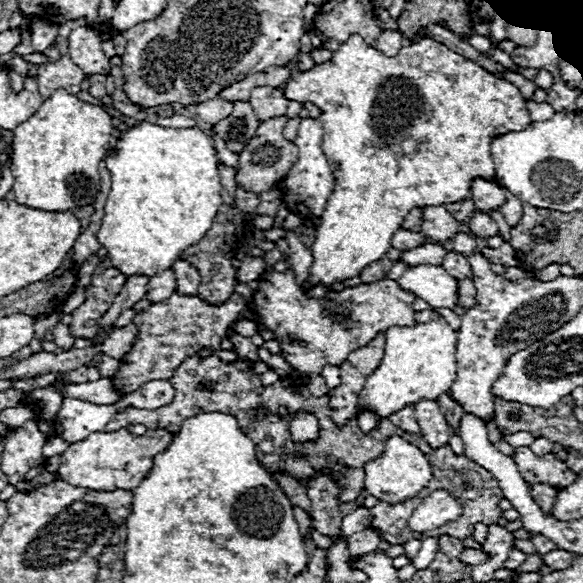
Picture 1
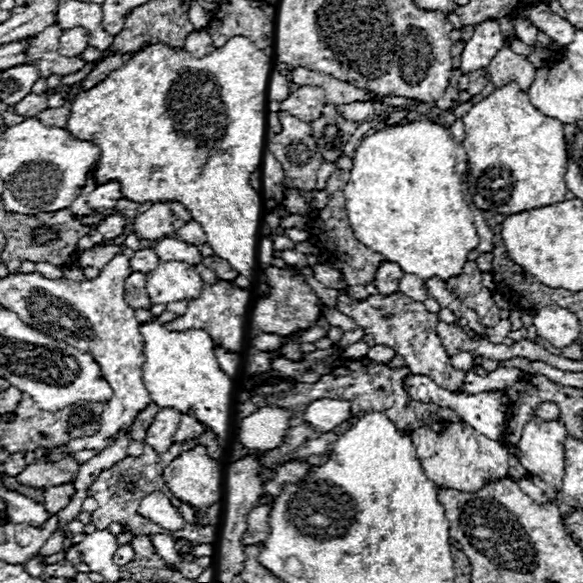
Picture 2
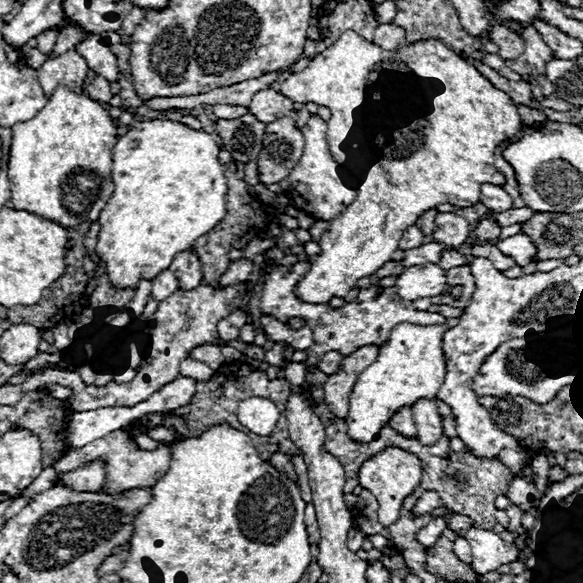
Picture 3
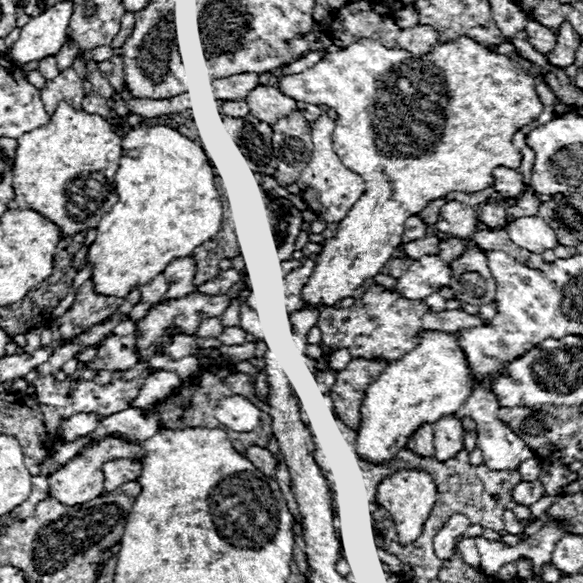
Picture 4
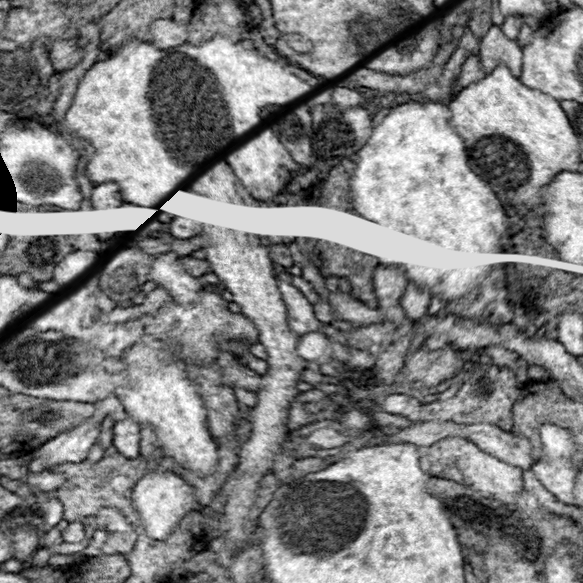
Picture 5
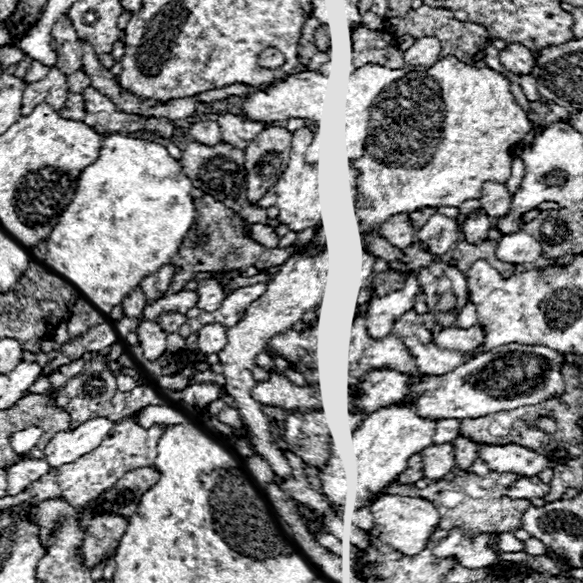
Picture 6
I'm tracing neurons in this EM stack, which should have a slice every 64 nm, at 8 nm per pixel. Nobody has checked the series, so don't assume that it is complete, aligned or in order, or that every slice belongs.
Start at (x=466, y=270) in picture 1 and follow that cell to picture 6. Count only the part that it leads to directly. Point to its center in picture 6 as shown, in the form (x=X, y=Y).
(x=414, y=258)

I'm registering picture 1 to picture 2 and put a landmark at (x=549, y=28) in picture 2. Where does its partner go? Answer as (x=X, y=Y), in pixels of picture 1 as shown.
(x=22, y=37)

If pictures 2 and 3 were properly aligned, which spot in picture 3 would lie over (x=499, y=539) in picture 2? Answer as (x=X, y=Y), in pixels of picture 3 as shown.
(x=60, y=540)

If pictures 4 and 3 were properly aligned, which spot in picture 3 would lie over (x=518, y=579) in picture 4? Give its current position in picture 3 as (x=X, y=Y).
(x=514, y=579)

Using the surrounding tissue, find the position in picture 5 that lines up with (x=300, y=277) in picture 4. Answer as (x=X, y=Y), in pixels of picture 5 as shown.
(x=289, y=296)

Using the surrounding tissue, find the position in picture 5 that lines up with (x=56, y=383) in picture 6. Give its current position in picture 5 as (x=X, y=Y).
(x=522, y=371)

